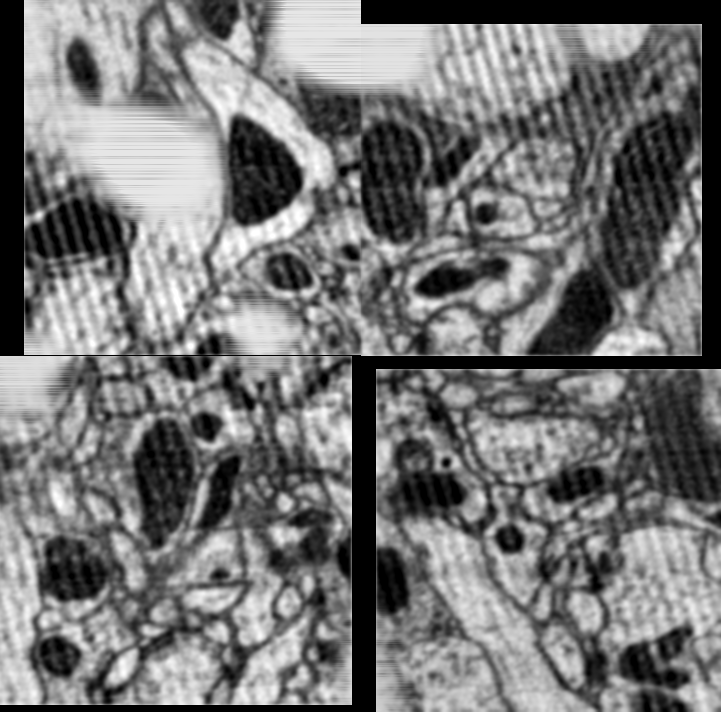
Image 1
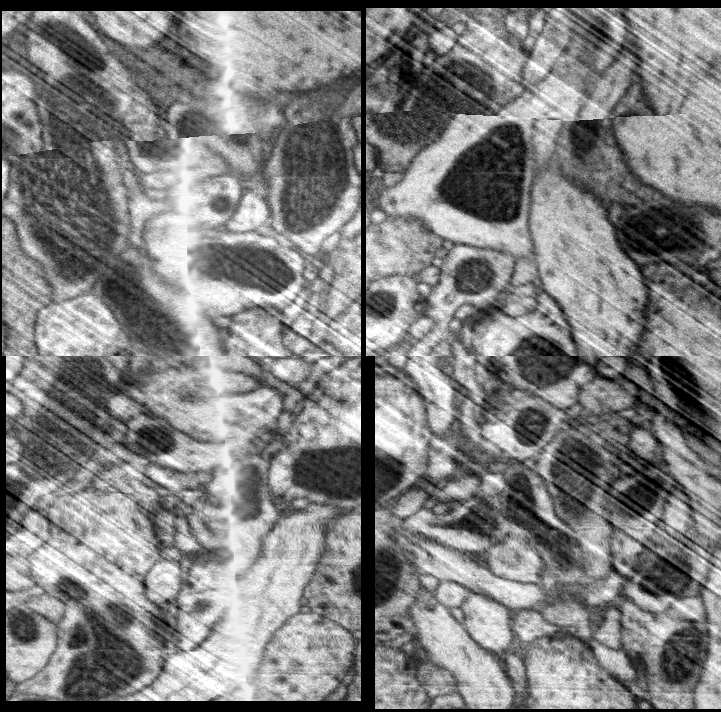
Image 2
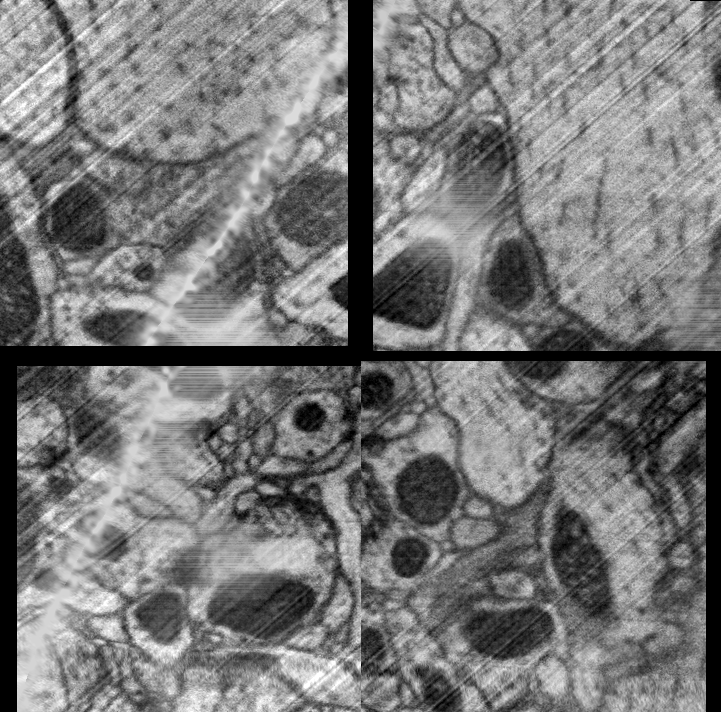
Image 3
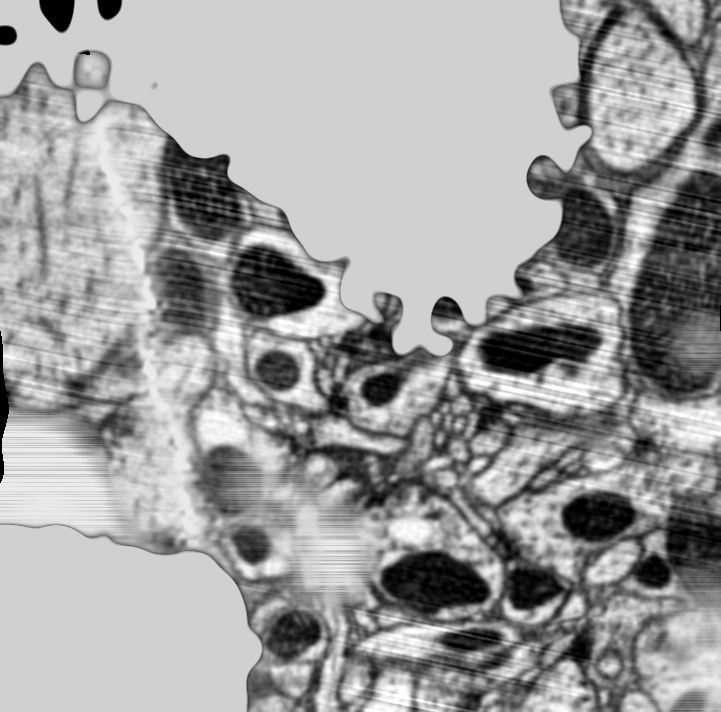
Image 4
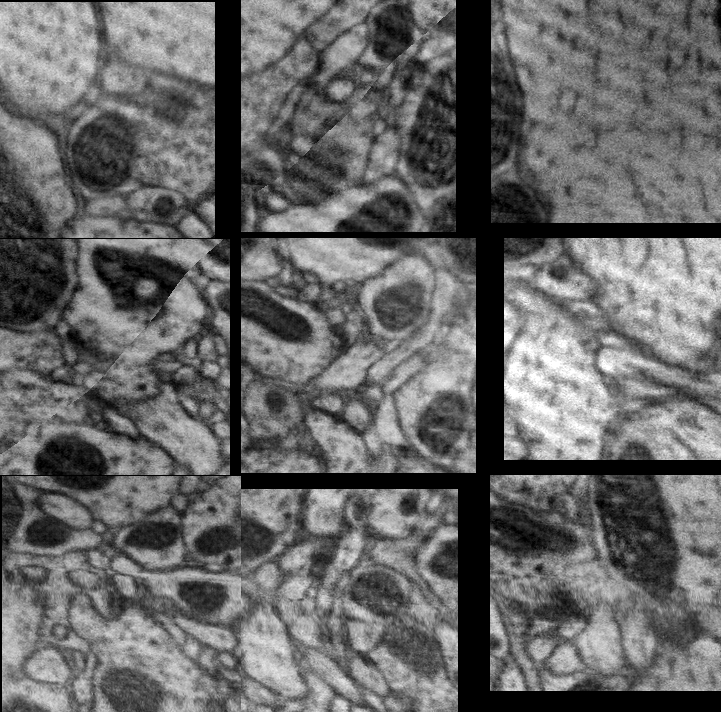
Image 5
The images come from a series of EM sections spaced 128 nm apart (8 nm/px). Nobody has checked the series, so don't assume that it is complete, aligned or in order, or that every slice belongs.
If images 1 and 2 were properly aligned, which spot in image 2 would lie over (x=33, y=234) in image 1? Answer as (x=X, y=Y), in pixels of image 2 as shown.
(x=720, y=231)

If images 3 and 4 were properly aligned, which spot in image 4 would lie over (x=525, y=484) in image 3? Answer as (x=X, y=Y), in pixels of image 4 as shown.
(x=136, y=492)

